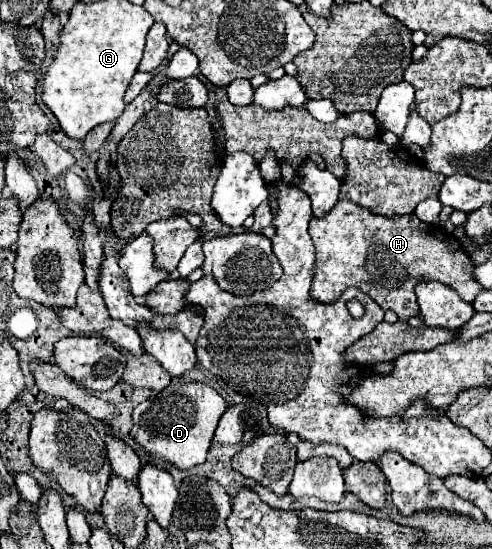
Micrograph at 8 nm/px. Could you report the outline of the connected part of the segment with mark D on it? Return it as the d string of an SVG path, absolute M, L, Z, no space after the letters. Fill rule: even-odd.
M174 382L166 386L160 394L152 396L150 400L134 408L130 436L150 456L158 456L168 464L176 466L178 470L188 470L206 460L212 434L224 410L226 402L214 388L202 382L188 382L188 384Z

